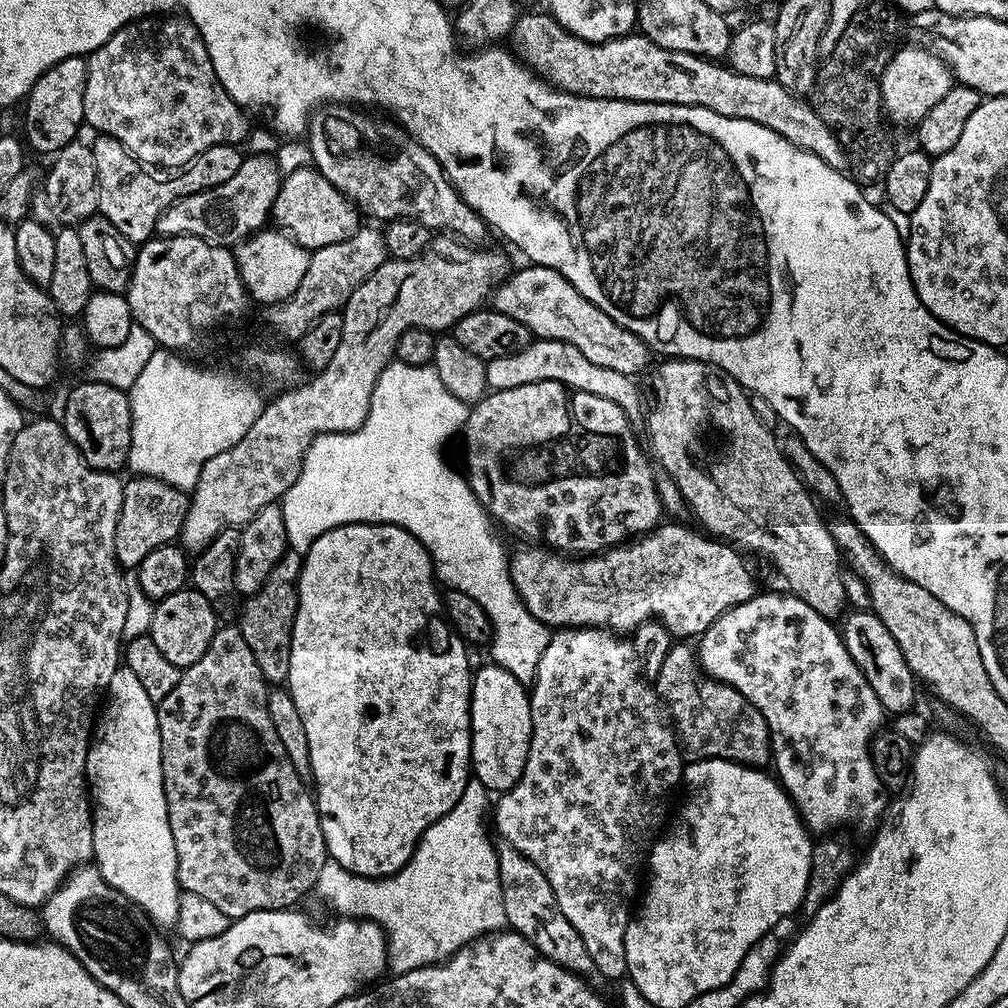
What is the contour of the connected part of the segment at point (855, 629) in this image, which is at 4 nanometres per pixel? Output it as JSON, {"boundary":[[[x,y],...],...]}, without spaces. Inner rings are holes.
{"boundary":[[[852,610],[843,617],[843,620],[844,625],[841,623],[838,631],[844,639],[846,650],[850,658],[854,658],[858,670],[862,670],[866,682],[870,682],[870,690],[878,694],[878,702],[884,707],[885,713],[913,711],[915,704],[912,703],[916,700],[918,681],[907,665],[893,635],[882,624],[882,619],[871,610]]]}

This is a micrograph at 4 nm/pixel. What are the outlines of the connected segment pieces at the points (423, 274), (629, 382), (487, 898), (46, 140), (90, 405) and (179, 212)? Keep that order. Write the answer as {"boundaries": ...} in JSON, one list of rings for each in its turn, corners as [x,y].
{"boundaries":[[[[440,238],[434,244],[434,252],[436,248],[440,256],[425,254],[415,256],[412,260],[389,258],[382,266],[378,266],[378,270],[374,270],[374,274],[370,274],[370,278],[366,278],[366,282],[362,282],[362,286],[358,286],[358,290],[354,290],[342,309],[342,342],[338,342],[338,350],[334,353],[334,358],[330,358],[330,366],[315,373],[309,384],[301,383],[299,386],[289,387],[276,394],[280,396],[269,399],[258,414],[254,426],[246,430],[246,438],[242,438],[242,442],[235,444],[230,450],[214,454],[214,458],[210,458],[202,466],[196,477],[196,487],[190,493],[189,510],[178,537],[185,552],[203,552],[225,528],[243,526],[255,518],[260,508],[277,503],[286,494],[286,490],[294,486],[304,461],[304,451],[312,445],[315,436],[320,436],[323,432],[354,432],[362,426],[362,422],[366,422],[374,386],[384,367],[393,363],[396,343],[402,334],[406,334],[406,330],[425,328],[428,332],[440,334],[451,329],[466,314],[485,307],[497,283],[510,272],[507,254],[495,252],[488,247],[479,248],[452,238]]],[[[533,339],[522,350],[514,354],[506,354],[506,358],[494,358],[487,361],[485,366],[485,382],[491,391],[510,390],[514,386],[526,386],[530,382],[546,382],[553,380],[563,384],[574,392],[594,394],[598,398],[606,398],[614,402],[627,414],[629,421],[636,422],[642,416],[642,388],[635,383],[633,377],[618,374],[618,370],[609,370],[607,366],[594,366],[586,354],[578,350],[570,342],[557,340]]],[[[474,778],[469,779],[466,790],[460,792],[460,801],[451,808],[446,814],[442,814],[442,818],[435,820],[433,824],[429,824],[427,830],[422,834],[422,838],[416,843],[414,854],[410,858],[410,862],[406,862],[406,866],[402,870],[398,870],[393,876],[360,876],[354,874],[350,870],[346,870],[339,862],[329,858],[322,866],[322,874],[318,874],[318,885],[326,886],[332,884],[332,904],[340,911],[339,915],[344,918],[355,918],[358,920],[370,920],[373,924],[380,925],[380,929],[384,931],[388,938],[388,967],[387,971],[392,974],[409,972],[410,970],[418,970],[419,968],[429,968],[432,964],[442,964],[445,960],[451,958],[458,950],[462,950],[467,944],[474,940],[480,939],[482,936],[489,935],[493,932],[499,932],[507,925],[506,906],[502,898],[502,882],[498,874],[498,851],[497,845],[492,845],[492,840],[488,837],[488,832],[484,829],[484,815],[490,812],[490,793],[486,786],[482,786],[482,782],[478,782]]],[[[71,56],[54,66],[50,66],[50,70],[46,70],[41,74],[38,82],[34,82],[34,86],[29,88],[28,95],[22,104],[22,109],[24,108],[24,132],[22,131],[22,136],[31,151],[33,148],[36,152],[54,154],[58,150],[62,150],[62,146],[66,146],[70,141],[77,139],[81,135],[80,124],[82,128],[85,123],[84,95],[86,94],[87,73],[87,59],[82,56]]],[[[85,379],[68,396],[64,404],[62,423],[64,432],[78,446],[84,461],[92,468],[113,474],[127,465],[132,437],[132,411],[125,389],[106,386],[102,382]]],[[[245,155],[234,178],[222,182],[222,186],[184,196],[176,204],[169,206],[158,218],[155,235],[197,236],[208,244],[235,246],[265,227],[264,222],[269,221],[272,203],[276,200],[281,179],[281,172],[271,155]]]]}

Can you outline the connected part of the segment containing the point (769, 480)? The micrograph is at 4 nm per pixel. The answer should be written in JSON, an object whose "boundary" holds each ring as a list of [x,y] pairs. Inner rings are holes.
{"boundary":[[[664,358],[661,359],[659,362],[661,364],[658,365],[656,369],[654,369],[655,367],[653,367],[651,371],[647,373],[647,376],[649,375],[648,388],[646,384],[646,420],[648,416],[648,444],[650,447],[652,447],[653,453],[651,452],[651,455],[654,457],[654,460],[655,460],[654,455],[656,455],[657,462],[660,463],[662,467],[664,467],[663,475],[667,477],[667,479],[674,481],[678,486],[678,490],[682,494],[682,498],[684,499],[687,511],[689,513],[692,511],[693,514],[696,515],[697,522],[695,521],[695,523],[699,525],[699,527],[703,529],[705,533],[711,534],[713,537],[719,538],[733,546],[739,546],[741,549],[753,548],[754,551],[761,552],[761,554],[764,555],[765,558],[768,559],[769,562],[772,563],[773,566],[777,568],[778,571],[780,571],[781,578],[784,579],[786,583],[788,583],[787,591],[791,593],[791,595],[798,597],[799,600],[801,600],[802,602],[806,602],[806,606],[810,606],[810,610],[814,610],[818,614],[822,614],[824,617],[826,617],[826,619],[830,621],[835,621],[837,617],[839,617],[841,613],[845,611],[846,608],[846,601],[844,599],[844,587],[842,586],[842,578],[840,577],[840,573],[842,571],[842,557],[840,554],[840,548],[834,542],[831,527],[829,527],[829,525],[826,523],[826,520],[824,524],[823,518],[820,517],[819,510],[816,509],[816,506],[818,507],[818,504],[817,501],[814,499],[813,493],[809,491],[804,481],[802,481],[800,476],[797,475],[797,471],[795,470],[795,468],[792,467],[787,457],[785,457],[783,452],[781,451],[781,441],[778,439],[778,437],[776,438],[777,433],[773,430],[767,429],[766,426],[762,426],[761,422],[758,422],[757,417],[751,410],[749,393],[745,392],[742,385],[738,383],[738,381],[736,381],[735,378],[725,374],[724,371],[721,368],[717,368],[715,364],[709,364],[707,360],[689,360],[687,358]]]}

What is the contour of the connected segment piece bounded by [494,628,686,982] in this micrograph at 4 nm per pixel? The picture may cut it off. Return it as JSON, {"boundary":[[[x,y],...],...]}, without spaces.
{"boundary":[[[611,630],[553,631],[546,650],[542,650],[542,658],[538,658],[530,699],[532,737],[522,778],[494,804],[499,839],[514,846],[514,850],[530,858],[546,874],[562,914],[566,914],[570,926],[586,942],[586,954],[590,954],[597,973],[619,982],[628,975],[626,926],[636,879],[639,876],[641,879],[646,857],[668,812],[668,799],[681,783],[686,760],[680,741],[666,719],[660,695],[640,670],[631,639]]]}

